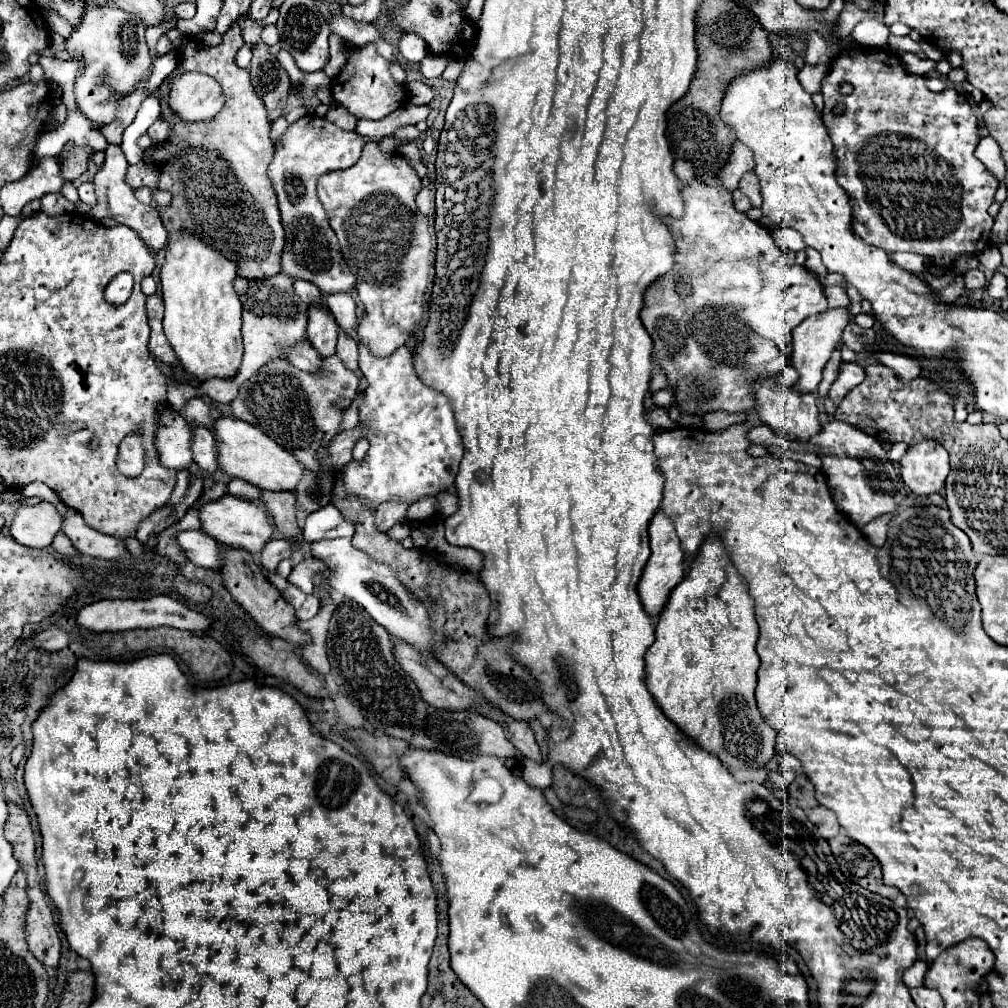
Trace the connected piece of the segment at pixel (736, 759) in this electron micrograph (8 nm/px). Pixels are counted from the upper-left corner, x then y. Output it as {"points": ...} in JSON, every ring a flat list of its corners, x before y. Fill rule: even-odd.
{"points":[[709,536,709,540,705,540,705,544,699,550,699,556,693,560,691,568,689,568,689,576,671,592,667,606,663,608,659,622,655,626,655,642,649,646,647,654,645,654,645,672,647,672,647,688,653,694,655,702,659,704,659,708,663,710,663,714,673,720,673,724,677,724,689,738,693,738,701,748,705,748,709,754,715,754,729,770,739,770,739,768,763,768,775,754,775,732,773,728,769,728,765,724,765,720,761,718,757,704,755,704,755,686,757,686,757,670,759,670,759,656,755,652,755,644,757,644,757,636,759,636,759,626,755,620,755,612,753,612,753,598,747,592,747,584,745,578,735,570,733,562,729,560,729,554,725,552,723,544,719,542,719,538]]}

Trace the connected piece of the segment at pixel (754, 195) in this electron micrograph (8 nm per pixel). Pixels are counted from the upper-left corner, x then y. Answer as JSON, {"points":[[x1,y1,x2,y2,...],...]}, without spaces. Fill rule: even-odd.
{"points":[[745,172,743,174,743,182,739,180,739,188,745,192,745,196,751,200,751,206,759,208,761,206,761,194,759,194,759,180,755,176,755,172]]}

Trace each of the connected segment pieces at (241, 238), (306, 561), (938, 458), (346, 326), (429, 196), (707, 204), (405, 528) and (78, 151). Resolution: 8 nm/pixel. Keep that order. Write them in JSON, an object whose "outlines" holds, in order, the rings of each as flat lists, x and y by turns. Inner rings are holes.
{"outlines":[[[235,22,225,34,223,42,219,46,207,46,195,36,187,36,187,42,183,42,177,48,179,54,179,66,175,70,197,70,213,76,221,86,225,94,225,106,219,114,215,114,211,120,201,120,201,122,183,122,177,120,175,116,169,116,173,126,169,130,167,142,177,148,177,154,167,160,157,164,159,168,159,190,169,190,173,194,173,202,167,208,157,208,163,226,167,232,191,232,197,238,201,238,205,244,209,244,213,250,221,252,227,256,231,262,237,262,239,276,245,278,269,278,281,272,281,252,285,244,285,232,281,226,281,216,277,208,277,198,273,184,267,176,267,168,273,160,273,142,269,138,269,120,267,112,263,106,263,100,253,92,249,72,239,68,235,64,235,54,243,46,241,38,241,28]],[[307,556,307,558,303,558,293,570,291,570,291,574,289,574,289,582,291,584,295,584,299,590,303,590,303,592,313,592,313,574,315,572,321,572,321,570,327,570,325,568,325,564,321,564,321,560,317,560,317,558,313,558,313,556]],[[923,440,909,446,899,464,901,480,919,496,929,496,945,486,945,478,949,474,949,454,935,440]],[[333,292,325,294,325,304,335,316,341,330,345,330,349,336,355,336,357,316,355,316,355,298,351,292]],[[423,188,419,194,417,194,417,206,423,214,431,214,431,208,433,208,433,190,429,188]],[[691,180,689,184,685,184,681,188,681,194,683,194,683,202,685,202,685,214,681,220,673,220,673,218,665,218,665,224,669,226,669,232,675,240,675,266,671,268,671,272,667,272,665,276,657,278,647,290,645,290,645,302,643,302,643,308,641,308,641,322,645,322,645,330,649,332,649,336,653,338,655,342,655,348,653,348,653,360,657,360,661,364,661,368,667,372,667,378,669,378,669,386,675,386,677,390,677,398,679,398,679,408,683,412,689,412,689,414,707,414,707,412,713,412,713,410,727,410,727,412,739,412,739,410,745,410,749,412,753,408,753,382,757,378,767,378,771,376,773,372,779,372,779,370,771,370,771,366,775,366,773,360,777,360,779,356,783,356,783,348,787,342,783,340,791,340,791,330,803,322,803,312,825,312,827,310,827,298,823,294,823,286,813,278,813,274,809,270,805,270,803,266,795,264,795,252,787,252,783,250,771,236,771,232,767,228,763,228,759,222,753,222,747,218,747,214,743,212,737,212,735,206,733,206,733,198,731,198,731,192,727,192,725,188,721,186,707,186,703,184,701,180],[683,282,687,286,691,286,691,294,689,296,679,296,677,292,677,284],[695,388,701,392,701,388,705,388,709,394,713,394,709,400,705,400,703,404,699,404,697,400,691,400,689,394,695,392]],[[397,522,389,532,387,532,393,540,397,540,397,542,401,542,403,538,407,538,409,534,411,534,411,526,407,524,407,522]],[[65,146,61,154,65,160,65,163,63,161,60,165,61,176,66,181,73,181,87,170,91,148,89,146,73,146,73,148]]]}

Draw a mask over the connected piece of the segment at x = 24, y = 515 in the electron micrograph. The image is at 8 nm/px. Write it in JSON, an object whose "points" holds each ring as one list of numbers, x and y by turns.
{"points":[[51,502,37,506,19,506,9,526,9,534,25,546,45,548,51,546,55,534,61,530,63,518]]}

